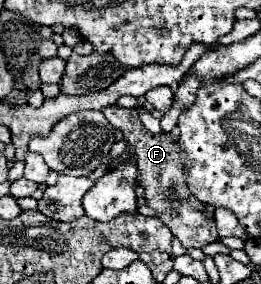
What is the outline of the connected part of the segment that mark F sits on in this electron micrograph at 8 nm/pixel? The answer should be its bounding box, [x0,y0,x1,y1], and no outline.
[104,106,218,248]

